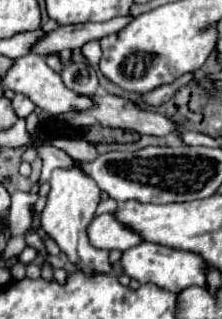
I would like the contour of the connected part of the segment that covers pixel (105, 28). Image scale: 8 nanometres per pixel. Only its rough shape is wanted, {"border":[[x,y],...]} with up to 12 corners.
{"border":[[131,16],[97,24],[59,26],[43,34],[31,52],[47,56],[75,50],[119,32]]}

